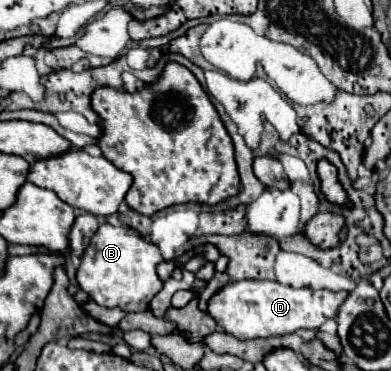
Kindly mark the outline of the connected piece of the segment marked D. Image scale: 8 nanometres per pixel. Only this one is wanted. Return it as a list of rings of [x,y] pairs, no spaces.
[[[243,280],[231,282],[209,300],[209,314],[235,338],[271,338],[293,334],[301,328],[317,330],[329,318],[335,318],[337,308],[343,304],[349,292],[291,288],[269,280]]]

